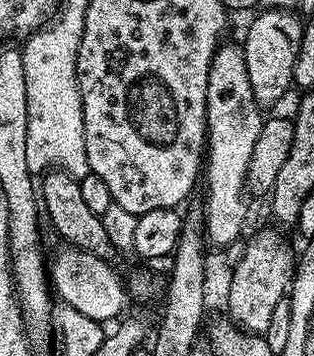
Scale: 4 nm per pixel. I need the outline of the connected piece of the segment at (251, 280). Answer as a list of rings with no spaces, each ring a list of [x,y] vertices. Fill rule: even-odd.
[[[281,229],[262,230],[246,246],[246,251],[238,258],[234,266],[234,275],[230,278],[230,291],[226,294],[226,302],[230,305],[229,319],[235,326],[248,334],[265,336],[268,324],[276,312],[276,304],[287,297],[294,281],[296,254],[290,251]]]

